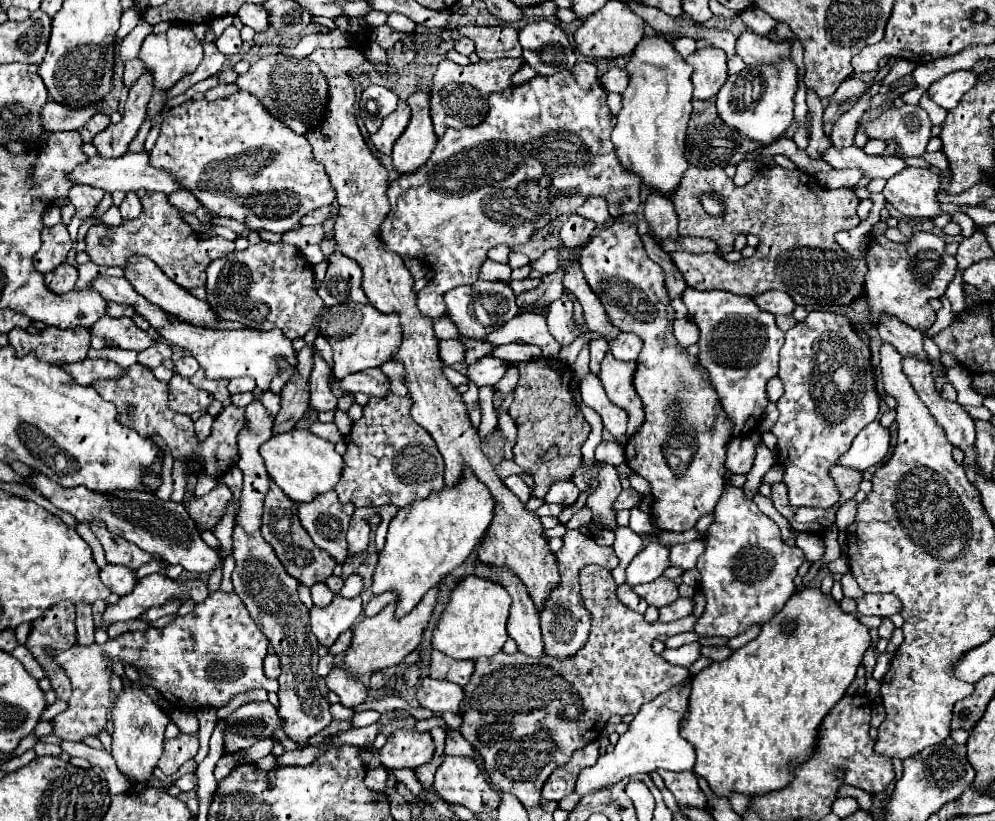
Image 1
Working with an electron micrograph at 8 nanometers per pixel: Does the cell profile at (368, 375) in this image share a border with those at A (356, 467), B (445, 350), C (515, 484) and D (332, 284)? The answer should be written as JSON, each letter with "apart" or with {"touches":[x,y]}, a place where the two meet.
{"A":{"touches":[379,396]},"B":"apart","C":"apart","D":"apart"}

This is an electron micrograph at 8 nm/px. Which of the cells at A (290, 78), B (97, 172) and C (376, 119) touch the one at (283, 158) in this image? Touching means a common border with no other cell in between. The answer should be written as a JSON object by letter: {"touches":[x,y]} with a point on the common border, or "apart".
{"A":{"touches":[270,113]},"B":{"touches":[168,172]},"C":"apart"}

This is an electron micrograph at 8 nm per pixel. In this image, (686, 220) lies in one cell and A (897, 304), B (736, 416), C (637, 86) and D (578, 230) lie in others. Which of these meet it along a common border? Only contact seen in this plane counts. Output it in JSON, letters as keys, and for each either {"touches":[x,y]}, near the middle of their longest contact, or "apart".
{"A":{"touches":[867,270]},"B":{"touches":[719,289]},"C":{"touches":[681,180]},"D":"apart"}

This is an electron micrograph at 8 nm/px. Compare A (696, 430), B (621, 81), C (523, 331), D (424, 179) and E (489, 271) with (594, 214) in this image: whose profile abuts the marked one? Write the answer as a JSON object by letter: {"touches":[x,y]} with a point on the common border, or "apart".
{"A":{"touches":[605,224]},"B":"apart","C":"apart","D":{"touches":[598,196]},"E":"apart"}

